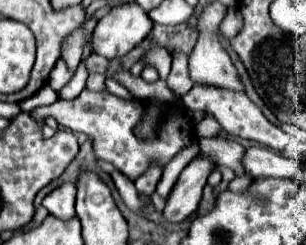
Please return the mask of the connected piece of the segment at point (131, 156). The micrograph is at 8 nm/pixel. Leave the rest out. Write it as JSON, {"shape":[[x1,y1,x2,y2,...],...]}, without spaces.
{"shape":[[82,90,82,94,74,100,56,100,50,106,38,106,30,112,30,116,42,126,46,118,54,118,60,128,70,128,72,132,82,132,92,138,92,148,96,158,102,158,114,164,116,170,126,174,130,180,142,176,150,166,158,164,166,166,180,150,192,144,192,120,184,112,184,108,166,104,162,108,160,122,156,126,154,138,138,138,134,128,142,122,146,114,146,106,140,100,124,100,108,92,90,92]]}

